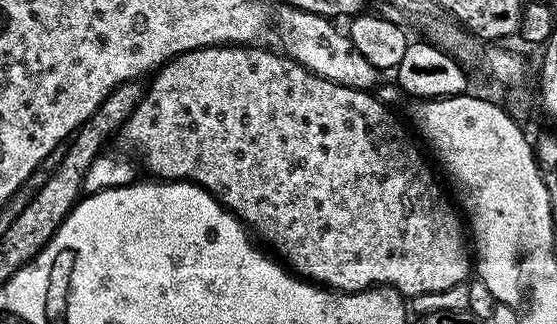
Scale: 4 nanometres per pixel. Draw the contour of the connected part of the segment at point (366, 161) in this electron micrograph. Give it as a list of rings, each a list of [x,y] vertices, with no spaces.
[[[218,44],[211,48],[180,52],[156,69],[151,79],[153,81],[150,84],[148,82],[144,96],[123,127],[126,142],[145,159],[146,170],[153,175],[150,177],[158,181],[192,180],[200,188],[206,188],[225,208],[241,219],[242,224],[258,241],[266,240],[270,244],[268,247],[296,275],[335,292],[363,292],[374,286],[388,286],[396,288],[406,298],[421,298],[432,292],[442,292],[470,279],[471,252],[467,247],[467,232],[458,209],[449,208],[448,198],[441,196],[433,181],[433,172],[428,162],[421,157],[420,150],[405,133],[404,126],[389,113],[390,105],[372,91],[345,88],[342,84],[324,80],[280,51],[264,46],[235,44]]]

